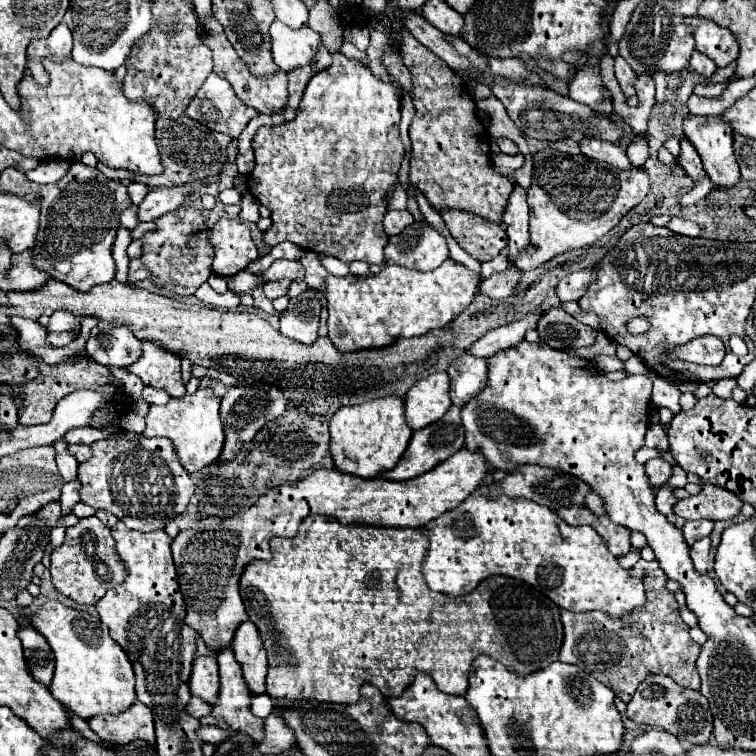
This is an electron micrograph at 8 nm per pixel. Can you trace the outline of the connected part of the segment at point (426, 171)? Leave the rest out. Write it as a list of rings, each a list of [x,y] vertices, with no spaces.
[[[406,31],[400,55],[404,65],[412,71],[414,87],[410,97],[416,107],[416,117],[410,123],[410,183],[436,211],[460,209],[500,225],[516,183],[490,165],[490,133],[478,119],[474,99],[466,85],[454,77],[452,69],[440,57]]]

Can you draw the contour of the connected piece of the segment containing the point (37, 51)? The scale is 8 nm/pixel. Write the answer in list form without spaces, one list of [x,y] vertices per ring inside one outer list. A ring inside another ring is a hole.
[[[60,23],[52,33],[44,39],[34,39],[28,45],[28,57],[42,59],[42,57],[54,57],[54,61],[60,61],[62,57],[70,55],[72,49],[72,33],[66,23]]]

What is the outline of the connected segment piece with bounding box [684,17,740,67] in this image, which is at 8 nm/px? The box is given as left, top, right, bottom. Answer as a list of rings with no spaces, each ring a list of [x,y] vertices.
[[[684,17],[684,21],[692,27],[696,51],[708,55],[718,67],[728,67],[732,61],[738,59],[740,47],[730,29],[702,17]]]

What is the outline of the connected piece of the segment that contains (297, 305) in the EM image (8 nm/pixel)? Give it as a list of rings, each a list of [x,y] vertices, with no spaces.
[[[308,287],[304,293],[290,299],[286,311],[280,313],[280,333],[306,345],[314,343],[318,337],[320,309],[320,295],[316,289]]]

